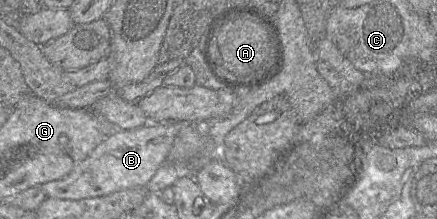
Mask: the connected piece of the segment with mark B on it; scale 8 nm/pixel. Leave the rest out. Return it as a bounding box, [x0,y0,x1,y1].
[35,120,181,200]

